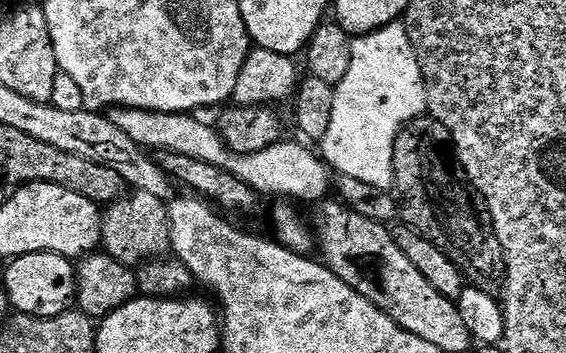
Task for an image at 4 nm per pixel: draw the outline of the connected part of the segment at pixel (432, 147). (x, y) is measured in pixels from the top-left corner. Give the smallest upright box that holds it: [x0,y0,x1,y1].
[394,114,504,290]

